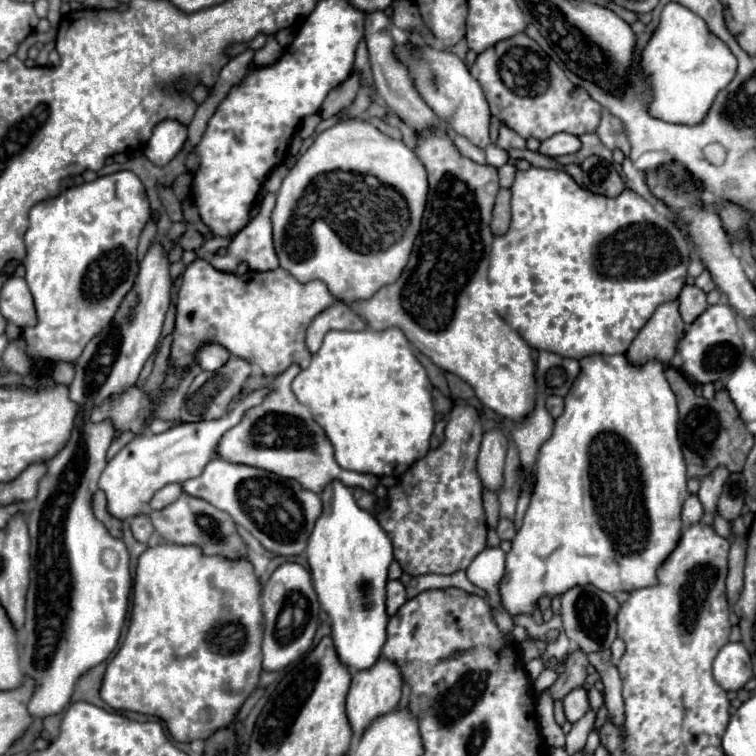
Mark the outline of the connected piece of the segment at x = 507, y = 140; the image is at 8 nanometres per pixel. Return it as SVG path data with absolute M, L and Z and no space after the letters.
M502 126L500 128L500 138L498 138L498 146L504 148L504 150L510 150L510 148L518 148L518 150L524 150L526 148L526 140L520 138L518 134L514 134L514 130Z

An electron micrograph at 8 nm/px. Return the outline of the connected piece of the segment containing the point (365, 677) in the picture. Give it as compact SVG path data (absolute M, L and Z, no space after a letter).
M380 658L370 670L352 674L352 686L350 686L350 692L346 698L346 714L348 714L348 722L352 726L352 734L362 736L364 730L376 718L392 712L400 702L400 694L402 694L402 678L398 678L398 670L394 670L394 666L390 666L390 662L386 662L386 658Z

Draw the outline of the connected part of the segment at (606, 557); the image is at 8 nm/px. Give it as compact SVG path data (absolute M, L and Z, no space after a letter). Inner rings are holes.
M592 354L592 356L586 356L580 360L582 362L582 374L578 376L578 382L574 382L574 390L570 390L570 394L566 396L566 408L564 408L564 414L556 420L554 424L554 434L548 442L542 444L540 448L540 454L538 454L538 468L536 468L536 488L534 488L534 494L530 498L530 506L526 510L526 516L524 516L524 522L522 522L522 528L518 530L518 534L514 536L512 540L512 550L506 554L506 574L500 582L500 594L502 594L502 604L504 608L510 612L510 614L530 614L534 604L538 602L538 598L542 594L550 594L550 596L556 596L556 594L564 594L566 590L570 590L570 586L578 586L578 584L594 584L598 586L600 590L606 590L608 594L614 594L614 592L632 592L632 590L638 590L638 588L646 588L646 586L654 586L658 584L658 568L666 562L666 558L672 554L672 550L678 546L678 540L680 540L680 534L682 534L682 520L680 520L680 512L682 512L682 504L684 500L688 498L688 490L686 490L686 482L688 482L688 476L686 476L686 464L684 464L684 456L682 456L682 447L678 438L678 424L679 414L678 408L676 408L676 396L664 376L664 364L658 362L658 360L650 360L646 362L644 366L630 366L626 356L624 354L616 354L616 356L604 356L604 354Z

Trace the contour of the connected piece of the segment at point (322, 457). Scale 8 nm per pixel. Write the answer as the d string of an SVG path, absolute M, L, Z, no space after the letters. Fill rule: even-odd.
M292 364L286 372L282 372L276 378L266 378L262 374L252 374L248 378L248 382L244 386L246 392L268 386L270 394L264 398L262 404L250 408L242 416L242 422L236 428L232 428L224 434L224 438L218 446L218 456L222 456L224 460L230 460L230 462L270 470L282 478L292 478L292 480L300 482L302 488L312 490L316 494L320 494L326 488L326 484L330 484L332 480L340 480L348 488L362 488L362 490L374 492L376 486L380 484L380 478L376 478L372 474L344 470L342 466L338 466L338 462L334 458L334 448L332 448L328 436L324 434L322 426L316 424L316 420L312 418L312 414L306 406L302 406L296 398L292 402L290 384L298 372L300 372L300 366Z

